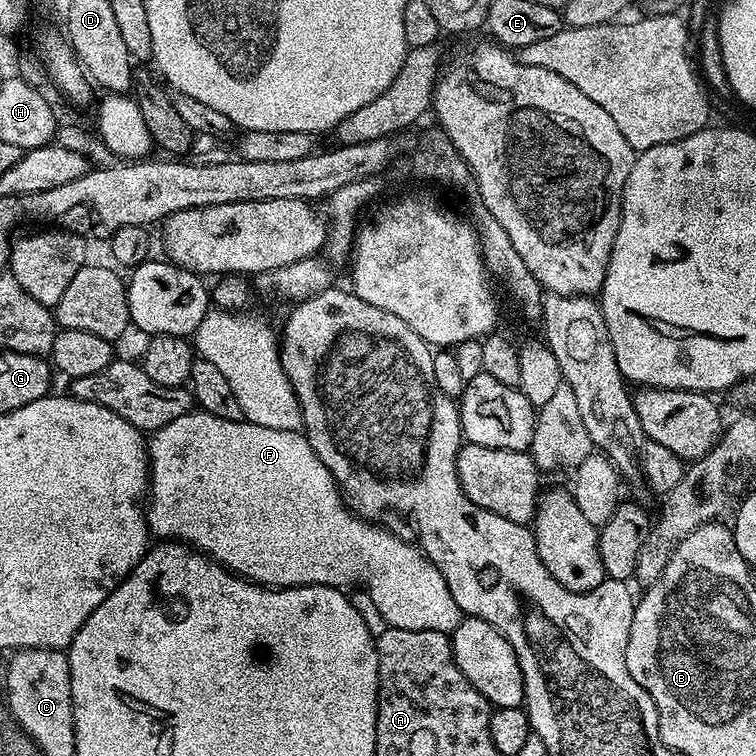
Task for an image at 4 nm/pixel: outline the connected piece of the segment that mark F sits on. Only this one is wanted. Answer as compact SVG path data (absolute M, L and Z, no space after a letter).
M193 410L182 414L182 418L174 418L174 422L151 433L146 444L146 455L150 473L150 507L147 509L146 519L148 531L153 537L164 542L190 544L197 552L203 552L211 556L213 560L217 560L229 572L235 572L245 580L253 580L256 584L262 584L269 588L293 588L294 586L321 584L344 590L347 589L347 584L357 584L368 595L369 602L376 607L377 614L385 620L383 623L389 628L438 630L450 634L460 625L462 619L460 607L458 602L454 602L454 598L451 597L450 588L446 586L446 578L442 578L438 566L431 564L427 556L416 545L407 544L393 532L381 528L379 524L374 524L371 520L355 515L348 507L344 497L340 495L340 489L336 487L336 480L330 474L330 470L326 470L326 466L322 466L322 458L318 458L318 454L314 454L303 431L274 430L265 426L249 424L245 419L227 420L218 418L209 412Z

